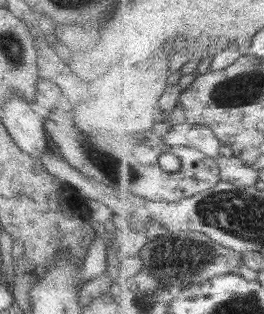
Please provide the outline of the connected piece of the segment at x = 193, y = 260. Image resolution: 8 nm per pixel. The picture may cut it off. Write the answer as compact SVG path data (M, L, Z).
M149 231L134 240L133 246L143 260L139 269L159 278L163 288L175 293L189 286L205 284L223 274L238 273L239 266L244 264L243 253L217 244L202 232L179 231L158 235Z

